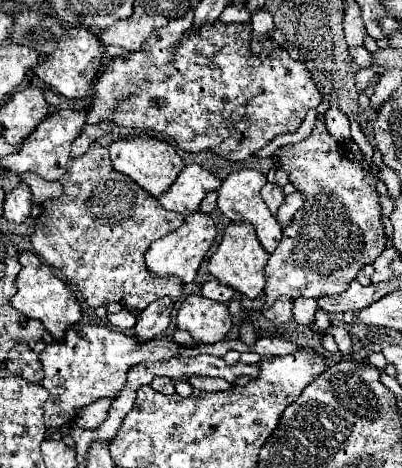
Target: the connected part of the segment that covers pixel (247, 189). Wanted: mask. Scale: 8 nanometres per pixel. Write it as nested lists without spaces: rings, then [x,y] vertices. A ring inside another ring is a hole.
[[[241,169],[241,171],[235,171],[219,187],[219,191],[217,191],[219,193],[217,205],[223,211],[223,215],[227,215],[231,221],[249,221],[255,227],[257,237],[259,237],[261,245],[265,247],[265,251],[267,253],[273,253],[275,247],[277,247],[277,243],[279,243],[279,239],[281,239],[281,235],[283,235],[283,231],[281,231],[279,223],[271,217],[265,201],[261,199],[261,187],[265,183],[267,183],[267,177],[261,171],[257,171],[257,169]]]

